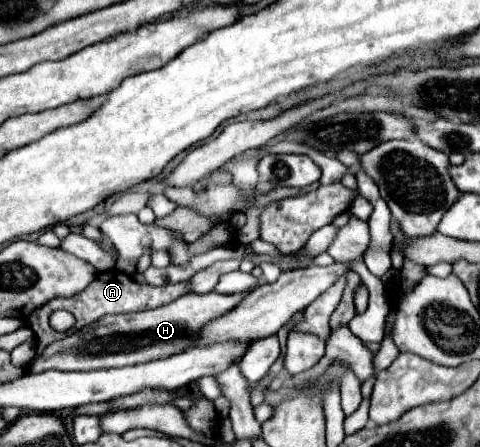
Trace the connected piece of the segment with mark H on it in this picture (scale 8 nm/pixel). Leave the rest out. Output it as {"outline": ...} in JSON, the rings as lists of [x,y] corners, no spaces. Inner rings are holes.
{"outline":[[[207,292],[207,294],[183,294],[171,304],[165,304],[155,310],[145,310],[145,312],[133,312],[133,314],[109,314],[99,318],[97,322],[81,328],[79,332],[57,340],[49,344],[43,354],[29,364],[23,366],[25,374],[39,374],[45,370],[97,370],[97,368],[119,368],[119,366],[129,366],[129,364],[141,364],[149,360],[157,360],[161,356],[173,356],[175,352],[181,352],[193,344],[193,332],[201,328],[201,324],[207,324],[213,320],[213,316],[219,316],[221,312],[229,312],[233,304],[237,304],[241,296],[221,296],[217,292]]]}

